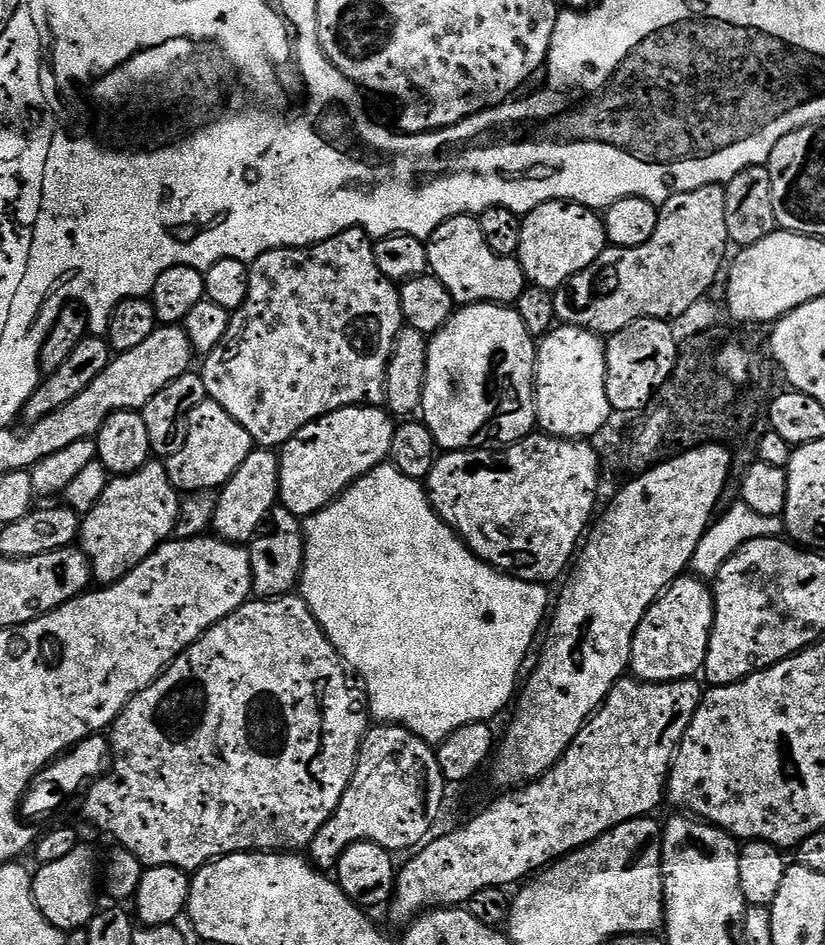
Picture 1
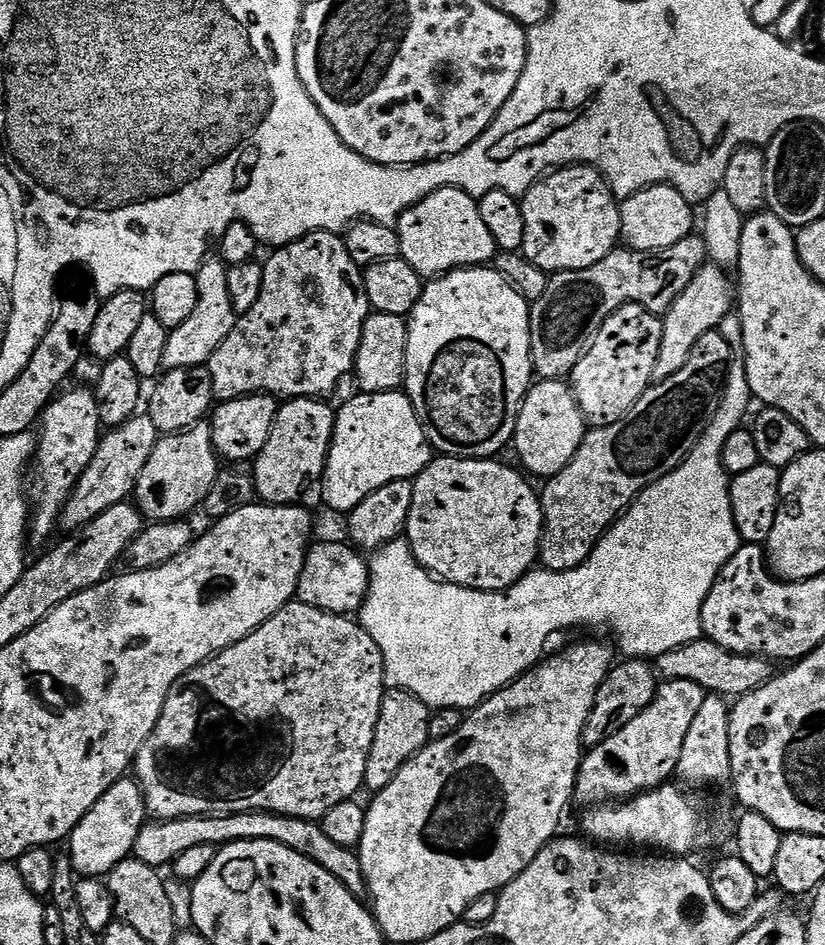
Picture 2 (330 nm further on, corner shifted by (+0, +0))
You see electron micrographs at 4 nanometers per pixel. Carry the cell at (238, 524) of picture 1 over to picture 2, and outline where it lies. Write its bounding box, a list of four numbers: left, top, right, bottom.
[252,398,336,504]

